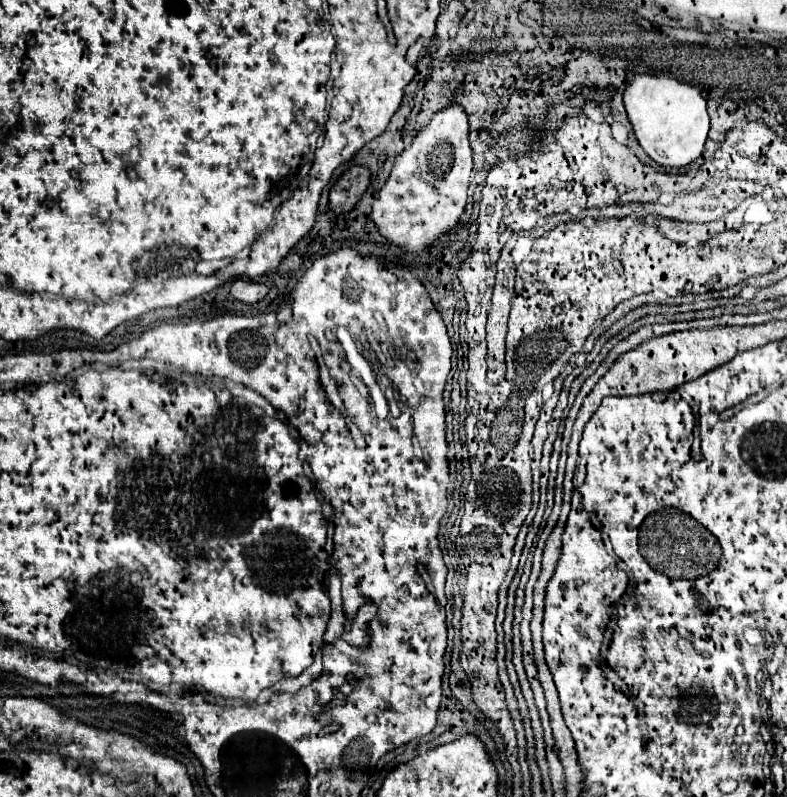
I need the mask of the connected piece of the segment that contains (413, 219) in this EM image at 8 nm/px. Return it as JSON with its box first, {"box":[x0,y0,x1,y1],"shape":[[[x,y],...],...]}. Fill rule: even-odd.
{"box":[372,102,472,254],"shape":[[[450,102],[412,138],[410,148],[396,156],[394,168],[372,206],[372,220],[388,242],[418,254],[434,244],[448,228],[456,226],[468,200],[472,174],[468,134],[470,124],[466,112],[458,102]]]}

